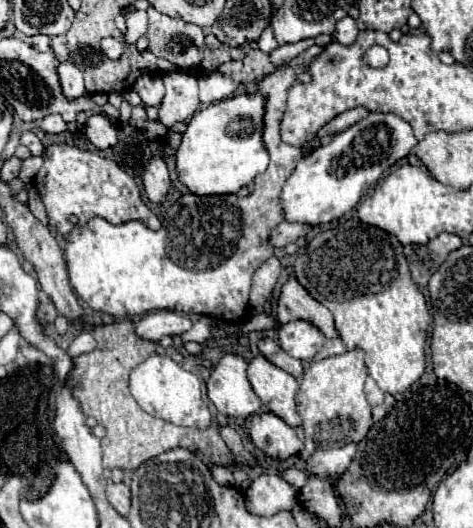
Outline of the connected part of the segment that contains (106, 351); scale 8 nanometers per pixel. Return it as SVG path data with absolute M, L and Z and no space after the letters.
M128 319L114 323L114 325L100 327L98 347L94 351L84 353L84 355L74 359L74 369L68 375L68 385L72 389L74 399L80 403L82 413L86 417L94 417L98 421L98 425L102 425L106 429L106 437L102 439L104 467L106 469L134 471L144 461L148 461L148 459L152 459L168 449L176 449L176 447L186 447L194 453L202 453L214 465L234 465L234 455L220 437L220 427L216 423L216 417L214 417L212 425L204 431L184 429L184 427L176 427L164 419L156 419L138 407L138 403L132 399L132 395L128 391L128 375L150 353L170 355L178 365L196 373L202 379L206 379L210 373L208 369L204 369L200 365L198 357L186 359L176 349L168 351L160 343L140 339L134 333L134 323Z

